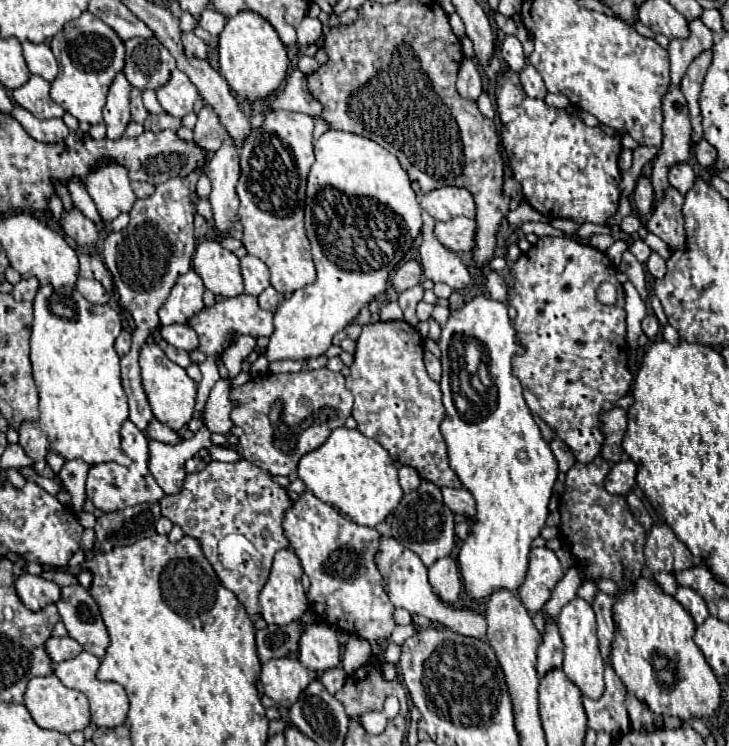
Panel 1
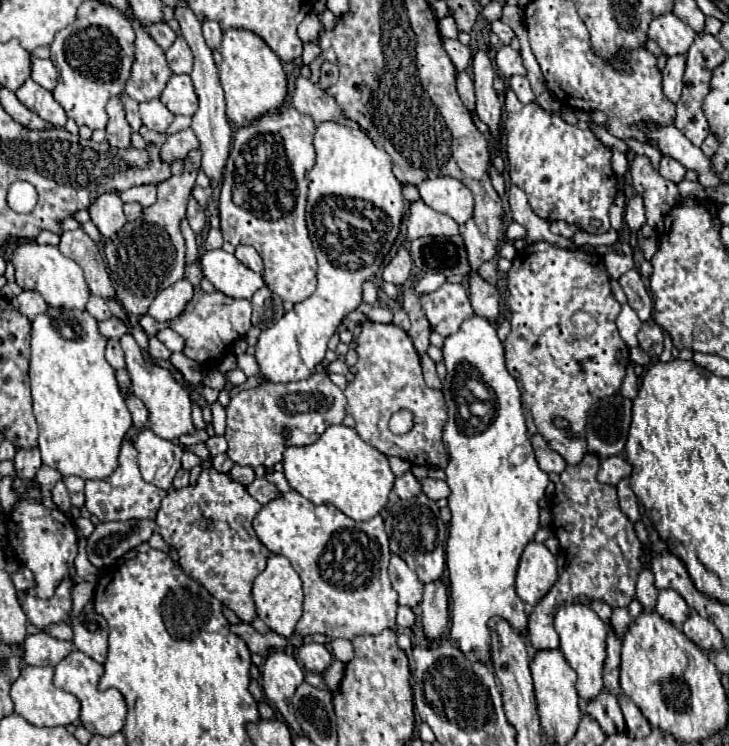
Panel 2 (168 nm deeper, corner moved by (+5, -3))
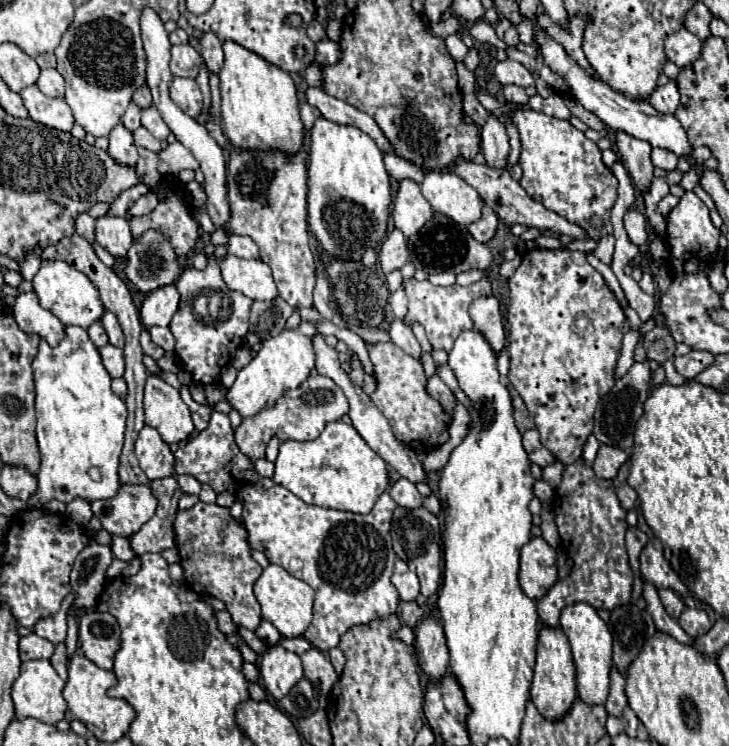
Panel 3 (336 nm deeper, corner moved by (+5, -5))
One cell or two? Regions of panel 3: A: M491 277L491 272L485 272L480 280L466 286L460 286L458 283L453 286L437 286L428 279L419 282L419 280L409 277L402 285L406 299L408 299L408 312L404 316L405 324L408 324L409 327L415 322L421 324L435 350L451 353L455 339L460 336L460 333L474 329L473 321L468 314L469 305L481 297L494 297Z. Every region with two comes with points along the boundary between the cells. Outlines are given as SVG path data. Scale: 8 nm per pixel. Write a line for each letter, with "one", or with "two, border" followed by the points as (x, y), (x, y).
A: one

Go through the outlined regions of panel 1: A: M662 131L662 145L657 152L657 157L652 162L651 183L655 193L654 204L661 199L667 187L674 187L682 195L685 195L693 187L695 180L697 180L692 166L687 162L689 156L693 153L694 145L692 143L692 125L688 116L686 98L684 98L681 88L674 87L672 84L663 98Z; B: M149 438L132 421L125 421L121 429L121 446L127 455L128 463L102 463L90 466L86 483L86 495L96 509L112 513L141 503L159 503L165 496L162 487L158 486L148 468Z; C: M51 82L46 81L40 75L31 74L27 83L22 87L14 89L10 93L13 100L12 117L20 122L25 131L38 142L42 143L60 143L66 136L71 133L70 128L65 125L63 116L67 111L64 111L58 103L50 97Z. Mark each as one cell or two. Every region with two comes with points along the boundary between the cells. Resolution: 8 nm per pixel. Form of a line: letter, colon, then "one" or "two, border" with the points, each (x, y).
A: two, border (686, 162), (676, 162), (668, 169), (667, 181), (670, 185)
B: one
C: two, border (13, 102), (17, 102), (40, 118), (62, 118)

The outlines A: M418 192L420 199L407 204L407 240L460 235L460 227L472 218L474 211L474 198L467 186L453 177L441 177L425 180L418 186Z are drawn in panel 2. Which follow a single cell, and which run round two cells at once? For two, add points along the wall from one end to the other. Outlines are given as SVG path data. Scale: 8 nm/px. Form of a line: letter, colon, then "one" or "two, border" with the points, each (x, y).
A: two, border (419, 199), (436, 211), (446, 213), (460, 226)

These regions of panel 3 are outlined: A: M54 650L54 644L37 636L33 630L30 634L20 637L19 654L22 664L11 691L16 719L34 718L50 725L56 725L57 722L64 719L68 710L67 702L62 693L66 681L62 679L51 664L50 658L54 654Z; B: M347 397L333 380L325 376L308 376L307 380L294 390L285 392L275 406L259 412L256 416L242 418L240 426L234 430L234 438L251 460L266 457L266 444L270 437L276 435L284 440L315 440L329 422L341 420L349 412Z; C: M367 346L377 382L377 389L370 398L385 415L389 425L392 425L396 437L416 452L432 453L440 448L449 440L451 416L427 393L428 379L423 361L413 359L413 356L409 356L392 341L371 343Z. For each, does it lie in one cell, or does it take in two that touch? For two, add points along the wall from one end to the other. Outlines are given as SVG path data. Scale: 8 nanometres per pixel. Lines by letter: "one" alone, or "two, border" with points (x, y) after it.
A: two, border (49, 659), (27, 659), (22, 661)
B: one
C: one

